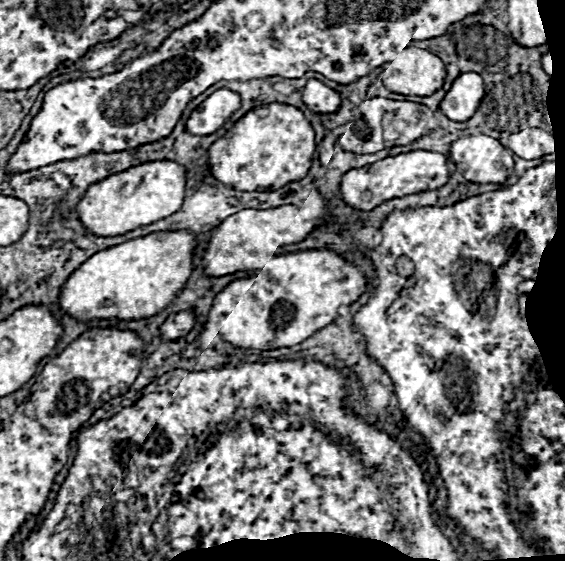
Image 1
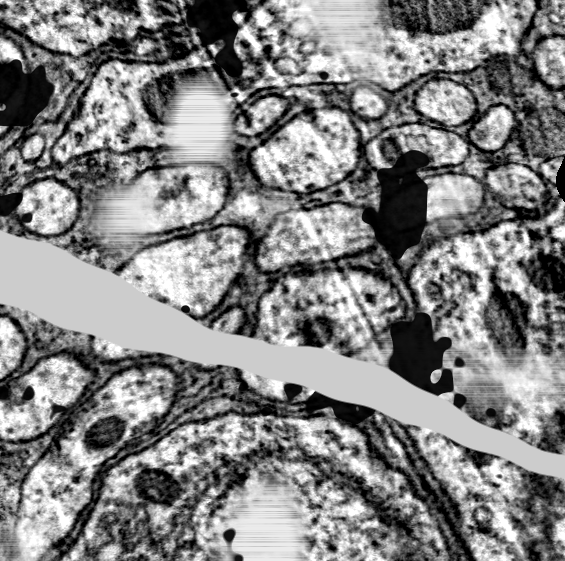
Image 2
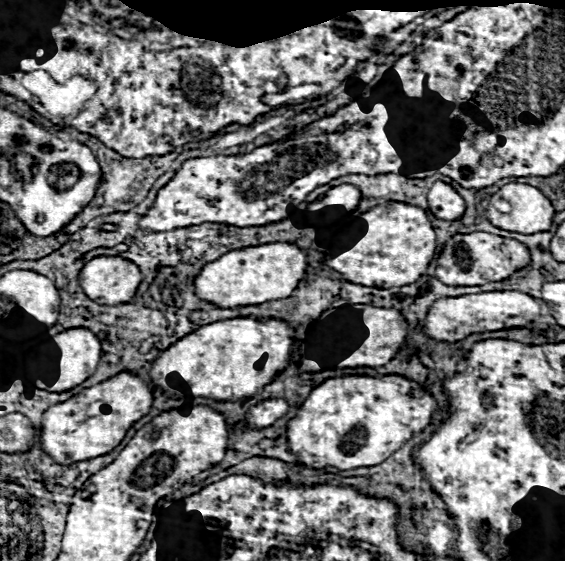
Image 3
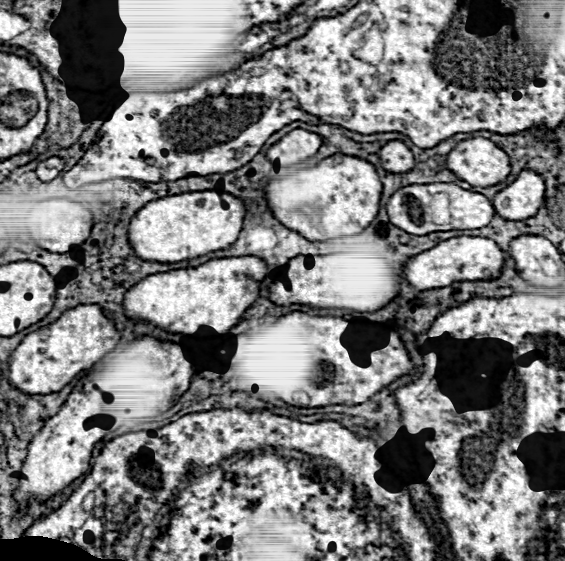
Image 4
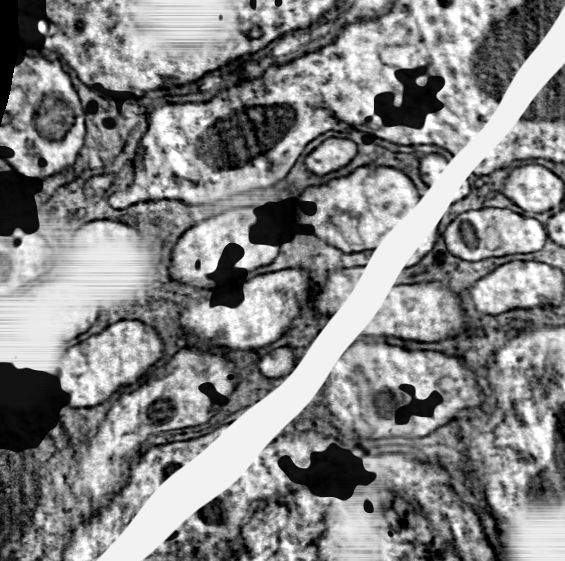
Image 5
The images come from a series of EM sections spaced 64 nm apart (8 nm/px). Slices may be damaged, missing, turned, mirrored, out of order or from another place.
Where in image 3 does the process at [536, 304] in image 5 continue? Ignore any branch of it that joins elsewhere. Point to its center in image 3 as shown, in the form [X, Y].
[451, 320]

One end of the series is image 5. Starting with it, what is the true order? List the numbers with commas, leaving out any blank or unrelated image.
5, 4, 2, 1, 3

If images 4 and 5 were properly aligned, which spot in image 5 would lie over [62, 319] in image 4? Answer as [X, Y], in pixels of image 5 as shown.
[103, 334]

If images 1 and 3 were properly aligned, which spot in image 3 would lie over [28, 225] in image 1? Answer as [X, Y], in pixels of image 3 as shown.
[139, 290]

